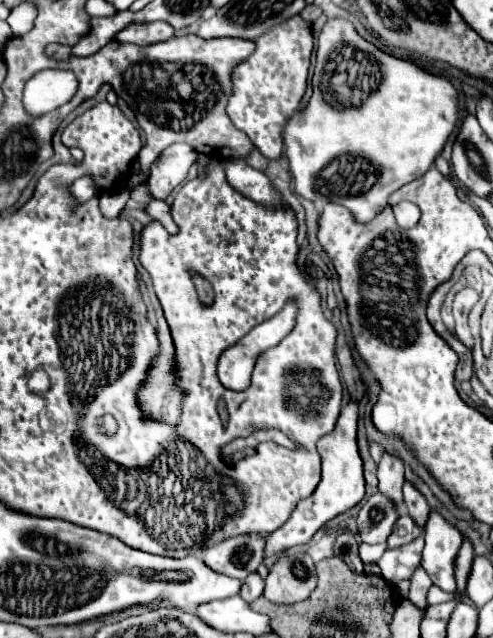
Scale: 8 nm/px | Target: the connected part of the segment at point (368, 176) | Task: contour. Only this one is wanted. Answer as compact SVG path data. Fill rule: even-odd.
M339 17L329 19L323 27L323 33L317 39L317 63L315 63L312 85L313 95L307 107L303 111L297 111L283 129L285 155L295 179L295 191L311 201L317 197L327 197L327 201L329 197L331 199L339 197L339 203L351 211L357 223L367 223L373 217L377 217L387 207L387 201L393 191L397 191L405 183L415 181L433 165L435 157L441 153L457 121L457 111L459 111L457 91L445 77L431 75L411 61L403 61L393 55L387 55L379 47L359 37L355 27L347 19L339 19ZM351 45L357 45L357 49L365 49L365 53L373 53L373 57L381 61L381 73L385 73L385 81L381 81L378 88L362 102L361 109L335 109L323 99L321 78L330 55L333 57L333 53L341 51L341 47L351 47Z

